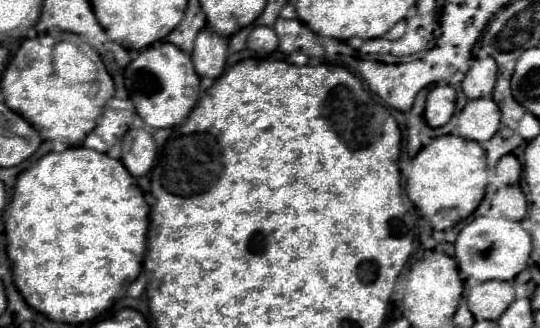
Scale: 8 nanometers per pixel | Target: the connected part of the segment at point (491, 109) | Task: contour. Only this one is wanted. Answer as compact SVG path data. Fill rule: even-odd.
M491 98L471 100L459 112L459 136L473 142L487 142L499 132L499 110Z

